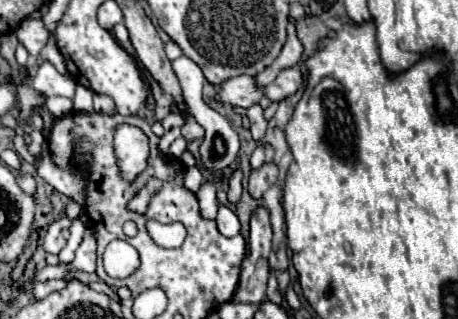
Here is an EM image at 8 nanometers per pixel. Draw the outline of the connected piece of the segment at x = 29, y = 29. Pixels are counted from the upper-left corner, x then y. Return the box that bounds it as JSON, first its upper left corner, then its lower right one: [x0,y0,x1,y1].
[16,19,54,57]

